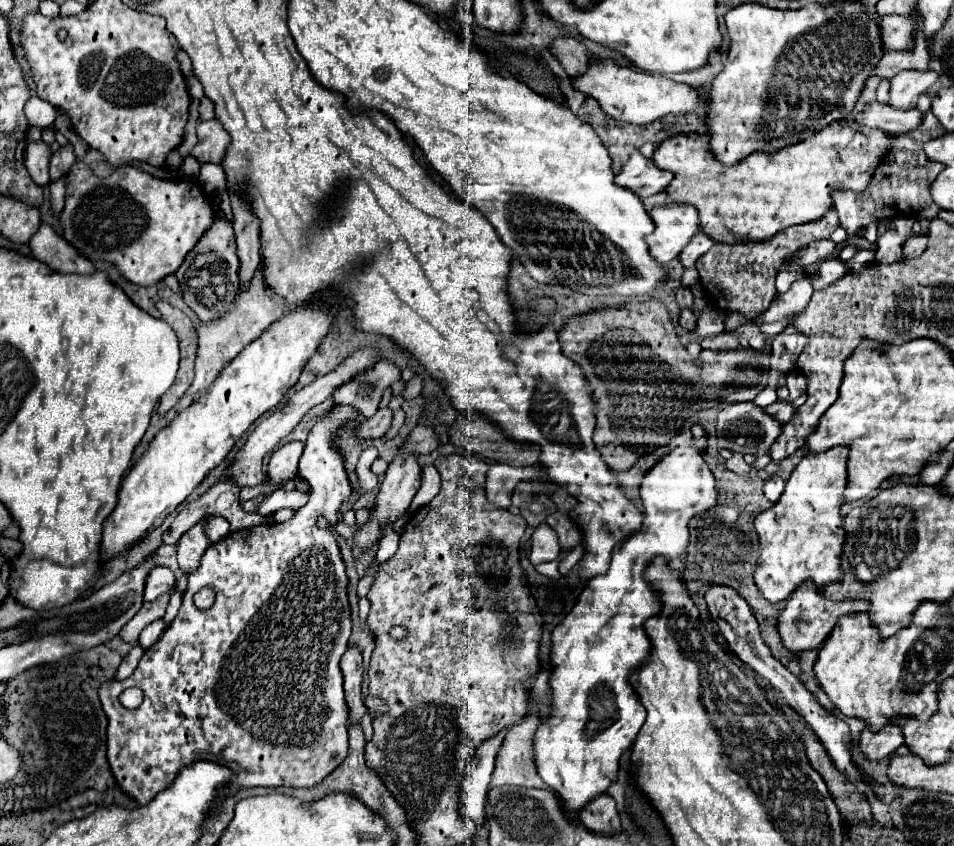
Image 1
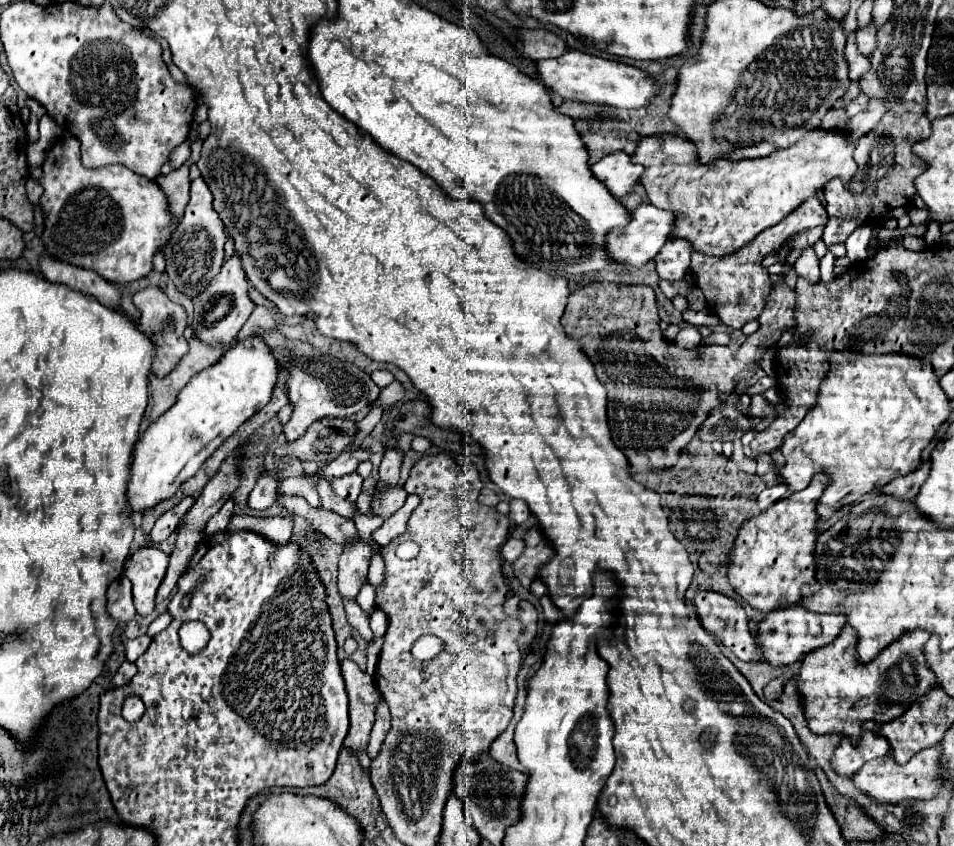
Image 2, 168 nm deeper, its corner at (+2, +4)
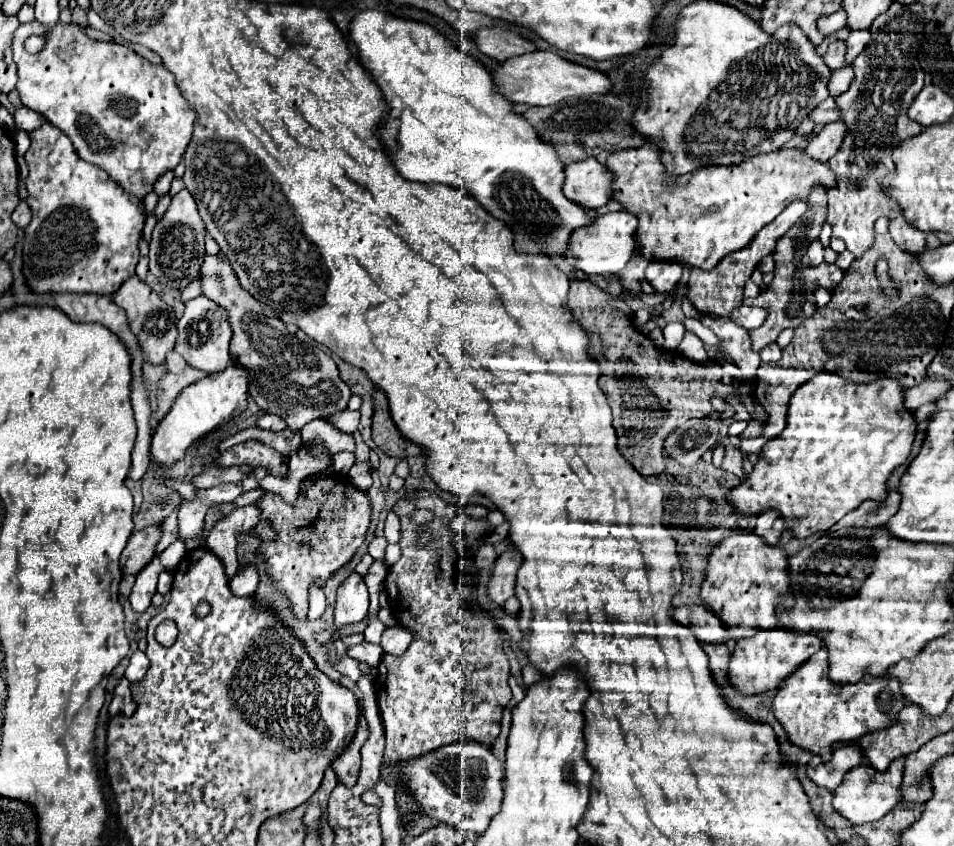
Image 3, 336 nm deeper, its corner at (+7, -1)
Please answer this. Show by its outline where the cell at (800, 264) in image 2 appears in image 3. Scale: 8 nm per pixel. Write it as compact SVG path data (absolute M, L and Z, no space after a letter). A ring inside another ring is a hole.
M816 239L816 241L812 241L812 245L808 247L808 253L806 253L808 257L810 257L810 261L812 261L812 265L820 265L822 261L824 261L824 247L822 247L822 243L820 243L820 239Z

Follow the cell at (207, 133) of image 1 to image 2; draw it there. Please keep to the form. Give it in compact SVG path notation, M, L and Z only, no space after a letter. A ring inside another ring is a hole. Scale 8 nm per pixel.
M179 144L175 150L173 150L173 154L171 154L171 164L173 164L173 168L179 168L187 158L191 156L191 144Z

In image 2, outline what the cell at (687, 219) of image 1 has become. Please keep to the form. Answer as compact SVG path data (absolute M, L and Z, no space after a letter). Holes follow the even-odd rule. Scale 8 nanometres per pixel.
M641 204L631 214L633 214L633 220L631 220L631 224L627 224L627 228L611 232L611 236L607 238L607 248L609 248L611 256L615 258L615 262L631 264L631 266L643 266L659 254L663 244L669 242L671 232L675 228L675 214L669 210L655 208L653 204Z

